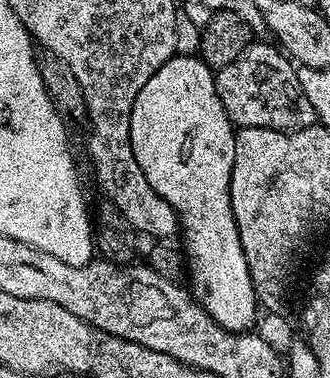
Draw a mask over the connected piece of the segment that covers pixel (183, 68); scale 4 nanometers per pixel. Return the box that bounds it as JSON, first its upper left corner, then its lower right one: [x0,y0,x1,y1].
[132,52,260,332]

